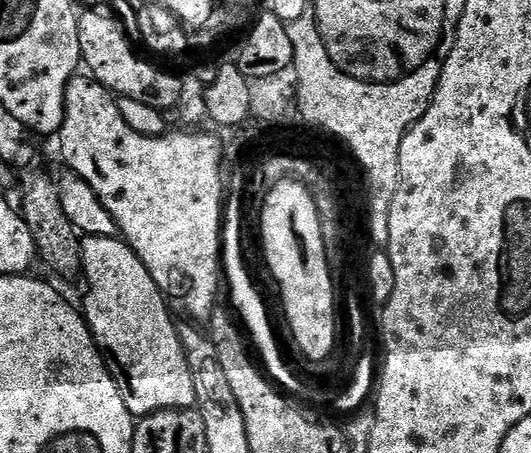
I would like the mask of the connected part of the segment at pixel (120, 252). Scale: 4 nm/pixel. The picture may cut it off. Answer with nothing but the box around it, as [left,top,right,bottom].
[82,236,197,418]

